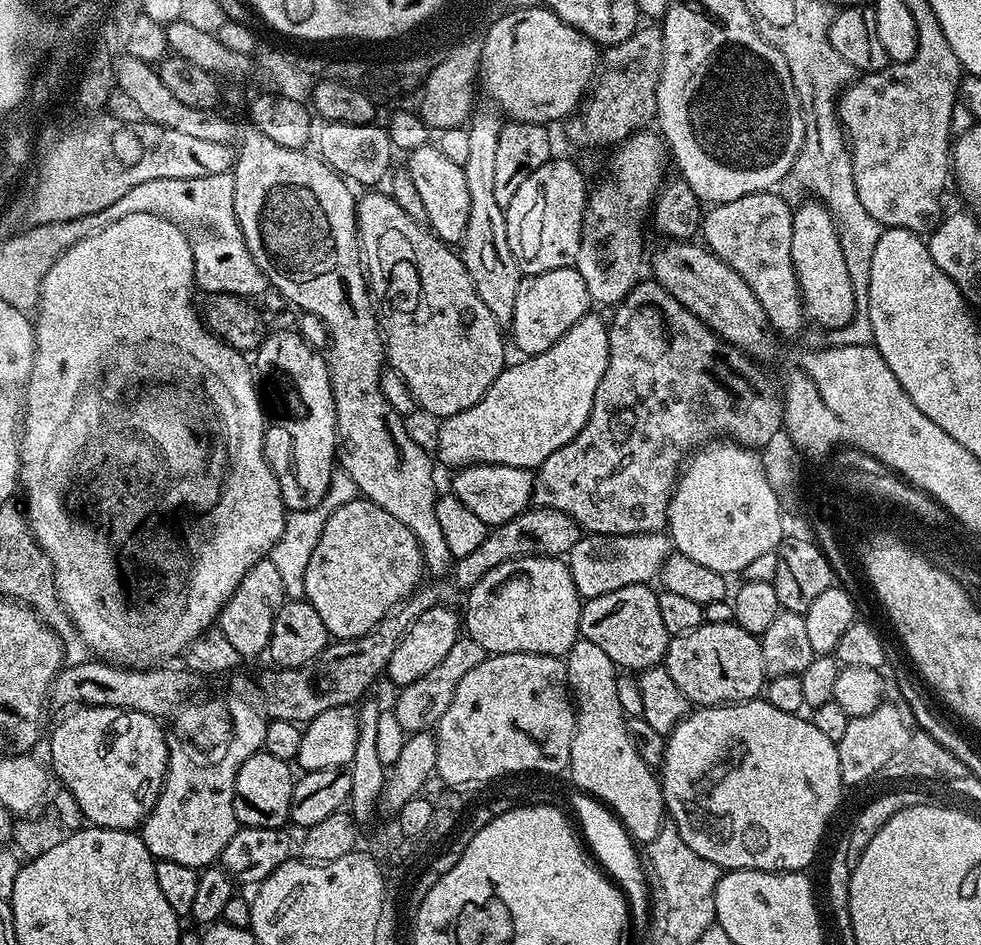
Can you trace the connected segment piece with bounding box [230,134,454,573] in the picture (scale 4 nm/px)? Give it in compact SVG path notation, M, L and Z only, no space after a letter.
M251 134L252 136L243 137L244 153L239 153L238 159L235 161L234 167L230 173L234 182L234 206L236 207L236 217L238 218L238 226L244 235L246 246L250 250L250 254L254 258L254 262L258 266L258 270L262 270L262 274L268 279L269 285L276 291L284 295L285 301L293 309L300 312L313 312L318 314L318 318L322 318L326 322L326 330L328 331L328 343L330 347L326 352L328 361L328 373L330 374L330 382L332 383L332 393L334 394L334 410L336 411L336 438L338 441L338 464L346 474L350 474L350 478L354 478L354 486L357 493L363 499L374 502L378 506L382 506L382 510L386 510L386 514L390 514L393 518L398 518L398 522L402 522L402 526L406 526L406 530L410 530L410 534L416 536L416 540L420 543L420 553L424 555L424 566L429 573L444 572L447 573L453 567L454 558L450 554L450 546L446 546L446 537L442 535L442 526L438 526L438 514L436 513L436 498L438 489L436 489L436 480L432 477L432 460L424 453L424 448L418 441L412 440L412 436L408 433L405 417L400 416L394 410L394 406L390 406L390 402L386 402L386 398L382 394L382 386L380 385L380 374L386 367L386 357L384 354L384 337L380 330L380 322L378 319L377 309L374 307L374 297L368 287L364 265L362 263L362 253L360 250L360 237L356 231L356 202L357 197L352 196L353 189L350 187L349 181L339 176L330 165L321 160L319 155L300 156L304 154L290 154L289 149L278 146L274 142L270 142L270 138L259 134Z

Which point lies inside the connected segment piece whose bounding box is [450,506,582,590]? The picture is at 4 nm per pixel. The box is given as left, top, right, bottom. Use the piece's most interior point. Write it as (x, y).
(538, 531)

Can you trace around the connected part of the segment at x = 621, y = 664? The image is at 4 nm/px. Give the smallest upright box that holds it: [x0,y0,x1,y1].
[580,583,669,670]

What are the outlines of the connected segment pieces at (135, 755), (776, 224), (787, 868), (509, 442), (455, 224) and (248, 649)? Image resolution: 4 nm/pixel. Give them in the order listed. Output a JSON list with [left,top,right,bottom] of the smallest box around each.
[[48,706,168,830],[702,190,806,337],[658,698,846,872],[436,314,610,470],[406,143,470,246],[218,558,285,658]]

